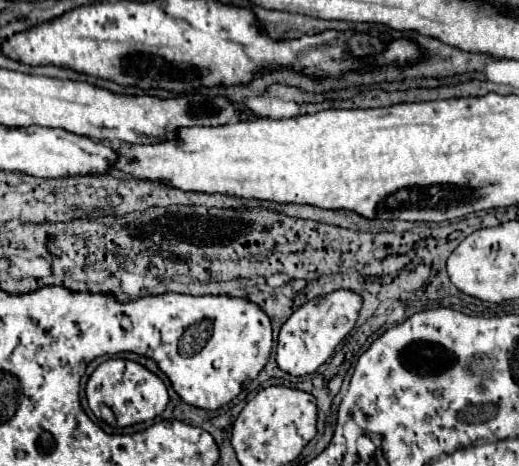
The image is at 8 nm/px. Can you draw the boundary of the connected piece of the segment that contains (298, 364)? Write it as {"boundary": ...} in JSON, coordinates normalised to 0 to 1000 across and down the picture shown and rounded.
{"boundary":[[[642,624],[630,637],[611,637],[580,655],[541,702],[534,723],[534,788],[557,805],[584,809],[622,783],[680,706],[696,663],[696,637],[680,624]]]}

